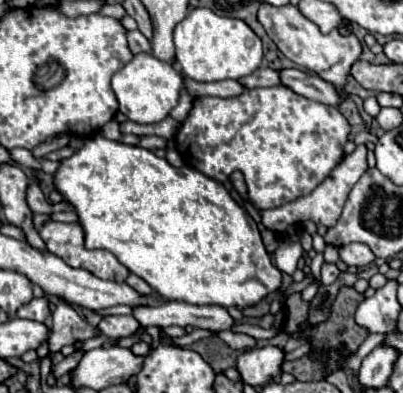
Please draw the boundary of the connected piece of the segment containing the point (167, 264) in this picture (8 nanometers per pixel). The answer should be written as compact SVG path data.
M97 133L71 157L59 161L53 183L63 195L63 201L73 205L85 233L85 247L111 251L131 273L145 279L151 289L167 301L221 307L235 305L243 309L259 303L281 285L281 271L271 263L257 223L237 205L221 183L193 167L177 169L149 149L111 141Z

